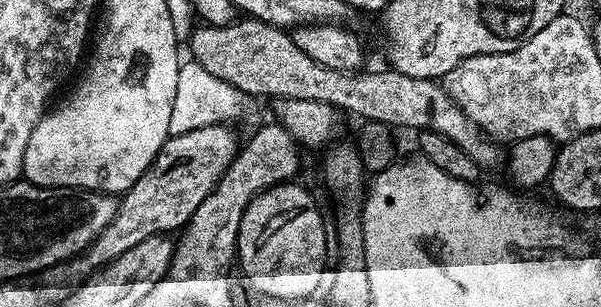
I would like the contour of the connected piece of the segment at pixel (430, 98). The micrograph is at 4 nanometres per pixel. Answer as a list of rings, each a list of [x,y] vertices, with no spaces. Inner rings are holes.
[[[240,18],[230,25],[197,27],[190,37],[191,44],[191,59],[195,63],[210,70],[214,78],[230,82],[230,86],[249,98],[272,96],[281,100],[310,98],[314,102],[326,102],[341,113],[349,112],[352,116],[361,116],[364,122],[382,124],[392,130],[416,128],[442,134],[450,138],[454,146],[466,150],[466,154],[470,154],[470,158],[474,158],[481,169],[488,170],[499,160],[501,163],[501,145],[485,136],[477,124],[466,118],[462,109],[446,94],[443,83],[426,78],[410,78],[410,74],[395,70],[330,70],[330,66],[314,62],[310,54],[302,54],[285,29],[253,18]]]

